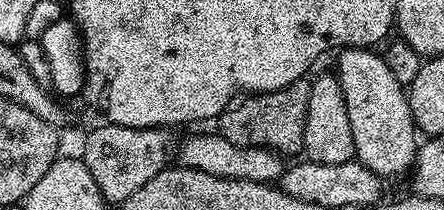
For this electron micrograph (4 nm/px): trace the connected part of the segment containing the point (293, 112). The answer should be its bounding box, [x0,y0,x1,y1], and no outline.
[217,77,311,156]

